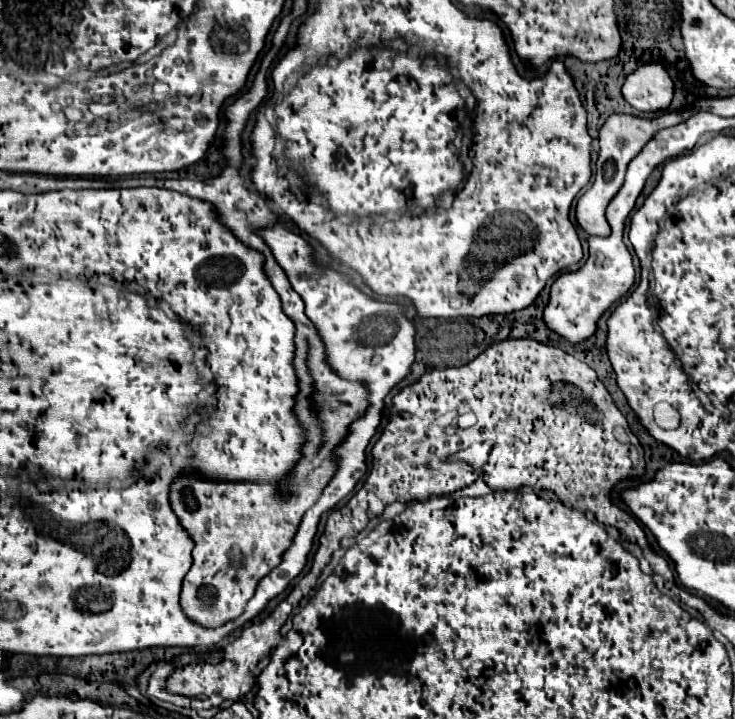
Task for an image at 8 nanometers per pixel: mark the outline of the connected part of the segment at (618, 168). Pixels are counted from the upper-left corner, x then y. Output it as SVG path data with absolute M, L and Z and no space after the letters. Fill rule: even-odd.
M665 111L659 117L647 119L647 117L635 117L635 115L625 115L625 113L613 113L607 117L607 121L603 123L603 127L599 129L599 159L597 159L597 173L595 173L595 183L591 185L591 189L587 189L579 201L577 201L577 223L589 233L589 235L599 235L599 237L607 237L611 233L611 227L605 219L605 209L609 205L609 201L615 197L615 193L621 189L623 179L625 179L625 171L629 161L641 151L641 147L655 135L655 131L665 129L665 127L673 127L677 123L683 121L683 113L679 111Z

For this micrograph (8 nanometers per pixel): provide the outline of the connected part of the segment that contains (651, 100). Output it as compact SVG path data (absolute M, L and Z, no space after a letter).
M661 61L643 63L623 83L623 97L641 113L663 111L673 99L673 81Z

